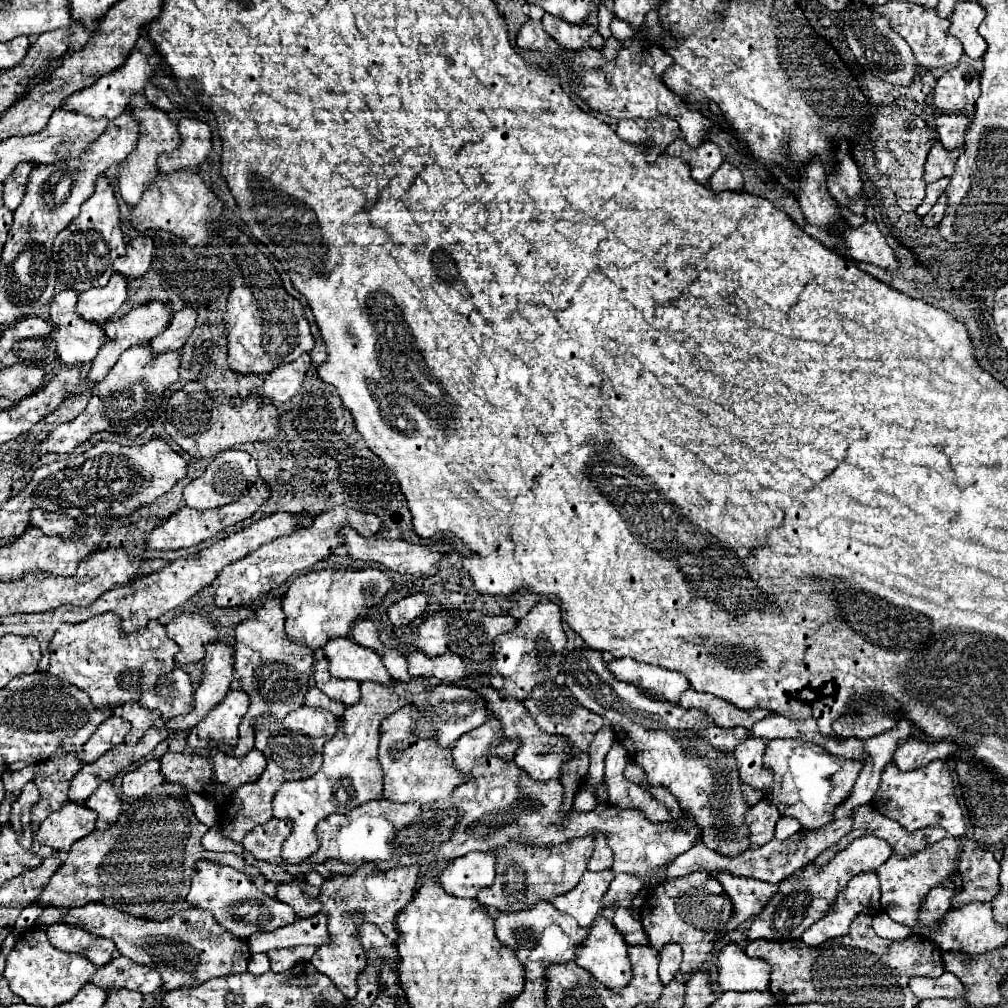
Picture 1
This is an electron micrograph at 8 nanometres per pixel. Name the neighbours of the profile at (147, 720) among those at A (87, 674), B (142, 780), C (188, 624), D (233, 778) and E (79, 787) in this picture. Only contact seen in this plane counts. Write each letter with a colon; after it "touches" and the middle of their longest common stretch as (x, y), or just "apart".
A: touches (127, 703)
B: apart
C: apart
D: apart
E: touches (140, 736)

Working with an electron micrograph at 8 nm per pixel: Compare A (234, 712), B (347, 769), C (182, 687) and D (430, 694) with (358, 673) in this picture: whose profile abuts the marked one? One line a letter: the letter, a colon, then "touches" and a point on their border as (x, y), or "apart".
A: apart
B: touches (378, 684)
C: apart
D: apart

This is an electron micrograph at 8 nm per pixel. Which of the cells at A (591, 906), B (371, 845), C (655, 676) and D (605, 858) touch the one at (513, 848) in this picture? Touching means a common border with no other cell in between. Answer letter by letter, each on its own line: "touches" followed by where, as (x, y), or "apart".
A: touches (572, 888)
B: touches (543, 845)
C: apart
D: touches (591, 853)

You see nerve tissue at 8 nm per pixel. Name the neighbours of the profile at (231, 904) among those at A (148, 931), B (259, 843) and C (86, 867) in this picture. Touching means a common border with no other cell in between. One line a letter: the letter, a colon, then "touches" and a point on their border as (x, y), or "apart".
A: touches (217, 923)
B: apart
C: touches (254, 882)

